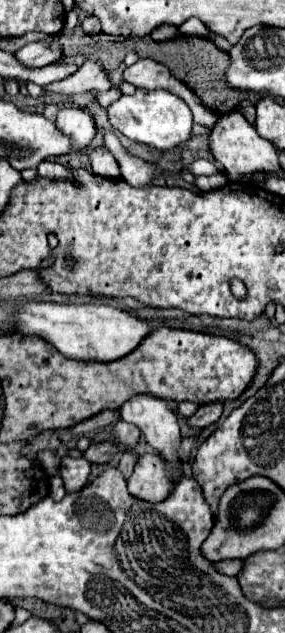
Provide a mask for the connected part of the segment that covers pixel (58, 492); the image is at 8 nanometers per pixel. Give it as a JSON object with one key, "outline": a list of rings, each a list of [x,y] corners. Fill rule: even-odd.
{"outline":[[[53,476],[51,478],[51,488],[49,488],[49,496],[53,498],[53,500],[61,500],[63,496],[65,496],[67,492],[65,492],[65,486],[63,486],[63,480],[61,480],[61,476]]]}

